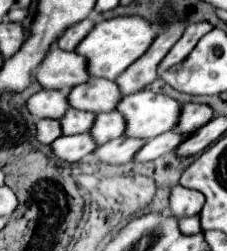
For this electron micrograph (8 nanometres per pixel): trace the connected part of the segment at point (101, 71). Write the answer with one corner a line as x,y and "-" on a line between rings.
138,16
110,18
110,20
98,22
90,30
90,34
78,44
78,48
74,52
78,52
80,56
86,58
86,68
88,68
90,76
114,80
120,72
124,72
134,60
138,60
146,52
146,48
154,40
154,36
156,36
156,30
152,30
150,22
146,22

